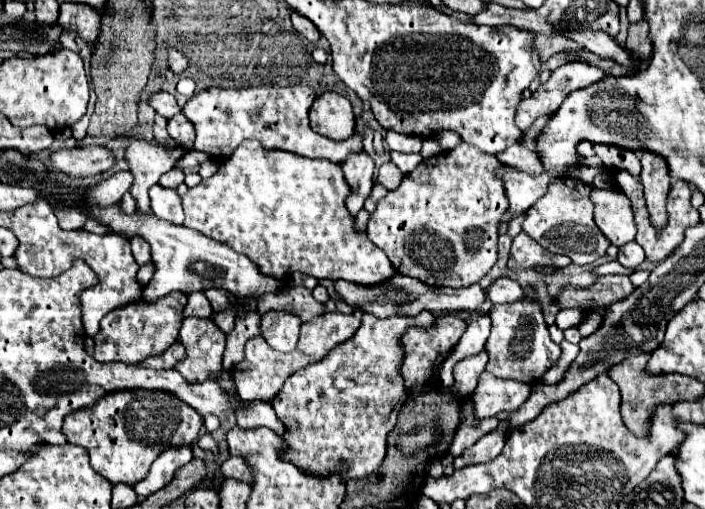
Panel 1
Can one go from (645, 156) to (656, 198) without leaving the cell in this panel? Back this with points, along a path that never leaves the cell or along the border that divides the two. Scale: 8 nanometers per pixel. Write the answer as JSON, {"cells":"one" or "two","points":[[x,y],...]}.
{"cells":"one","points":[[646,178]]}

